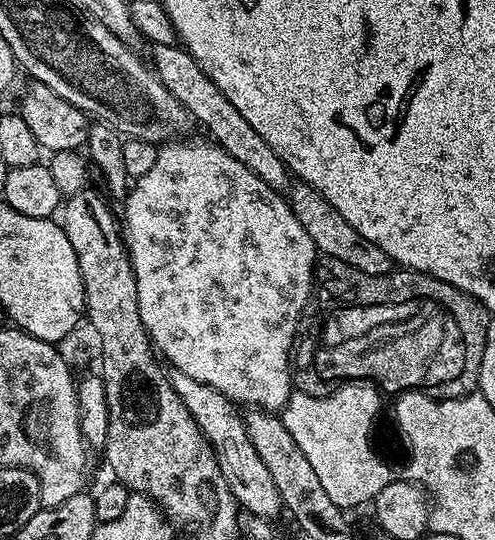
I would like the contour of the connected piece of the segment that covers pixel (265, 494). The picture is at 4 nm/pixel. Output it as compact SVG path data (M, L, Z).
M171 371L168 379L170 385L176 390L176 394L180 394L180 402L188 406L188 414L192 414L196 426L210 443L210 449L214 451L214 458L220 466L220 474L224 474L239 505L245 511L247 508L252 512L250 514L253 517L267 522L273 521L273 516L283 515L284 507L281 496L277 492L276 483L273 482L272 475L264 466L264 461L261 460L260 455L256 454L252 442L249 441L243 415L234 401L220 394L220 390L204 382L196 382L196 378L188 378L188 374L183 372Z

